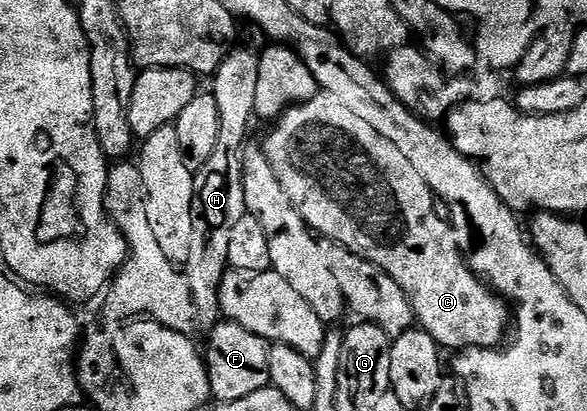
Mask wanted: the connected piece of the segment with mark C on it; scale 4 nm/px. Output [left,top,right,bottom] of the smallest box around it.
[262,93,510,348]

